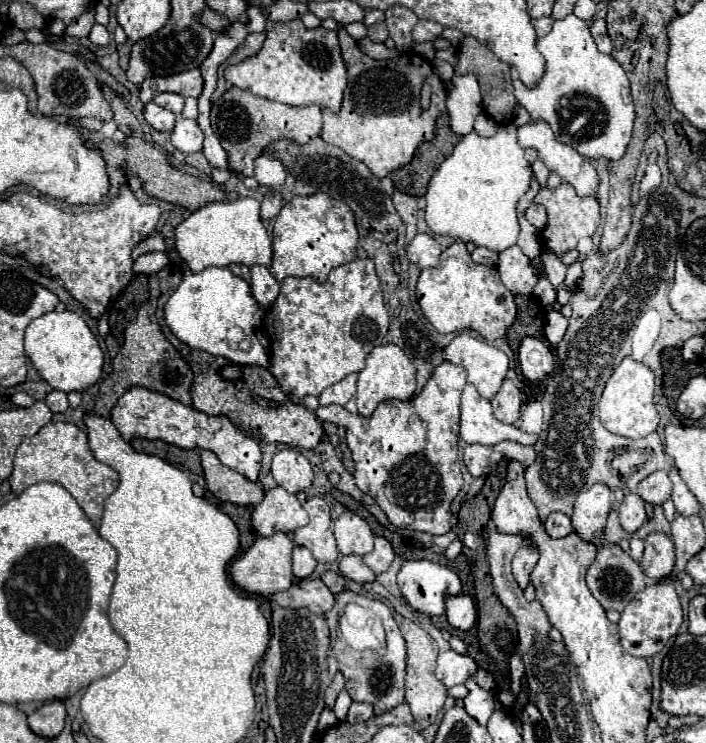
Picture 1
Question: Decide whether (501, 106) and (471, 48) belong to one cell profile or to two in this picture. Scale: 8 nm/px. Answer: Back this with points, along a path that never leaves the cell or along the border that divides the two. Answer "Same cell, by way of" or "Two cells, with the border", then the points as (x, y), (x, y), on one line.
Same cell, by way of (488, 75)

